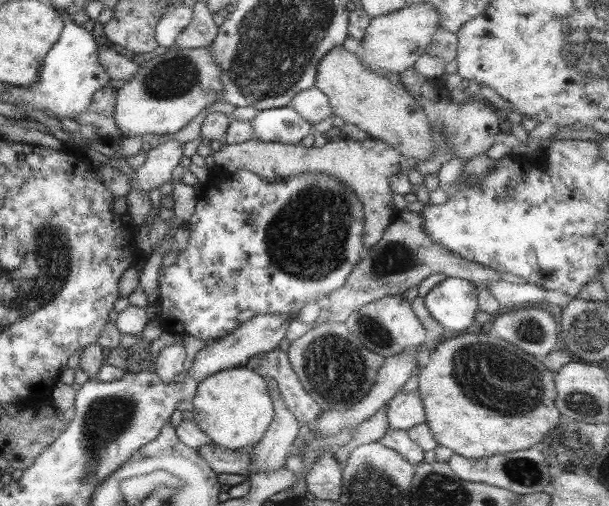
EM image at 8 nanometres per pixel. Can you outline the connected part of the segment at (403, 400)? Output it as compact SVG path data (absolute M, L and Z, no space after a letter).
M413 390L411 392L397 392L392 396L392 398L387 402L385 406L386 419L389 429L391 430L404 430L408 431L410 428L416 426L416 424L424 423L424 406L422 406L422 400L418 396L418 390Z

